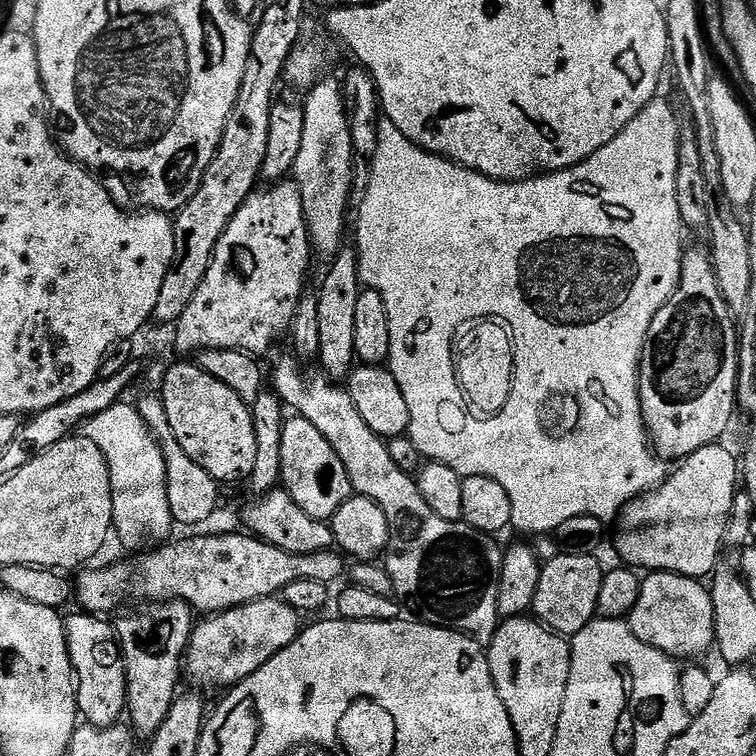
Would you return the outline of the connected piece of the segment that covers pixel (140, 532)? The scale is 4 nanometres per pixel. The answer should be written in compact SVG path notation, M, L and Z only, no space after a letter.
M126 402L116 403L82 424L82 434L102 454L110 470L112 483L112 527L115 535L128 544L143 540L164 542L174 529L170 498L166 498L166 462L160 443L153 436L139 411Z

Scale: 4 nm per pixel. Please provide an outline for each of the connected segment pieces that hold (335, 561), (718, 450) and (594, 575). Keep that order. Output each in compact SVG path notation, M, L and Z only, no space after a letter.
M251 534L244 536L192 536L189 540L180 540L177 544L165 543L156 546L153 552L140 556L137 560L128 560L125 564L112 564L109 568L92 568L89 572L81 571L80 577L74 580L74 596L80 599L79 607L89 614L109 614L119 604L127 600L132 602L159 602L161 600L185 600L190 607L200 614L215 614L228 608L237 608L239 604L261 600L267 596L283 593L290 582L298 582L302 578L317 580L332 586L340 575L345 575L345 557L339 551L315 552L314 554L294 554L284 552L278 546L267 544Z
M717 442L694 450L679 461L680 469L675 469L659 488L636 496L625 506L624 529L616 536L616 552L625 565L697 578L715 573L721 559L720 543L724 536L726 540L738 495L738 460L722 445Z
M564 552L547 561L540 569L538 590L534 594L531 606L535 619L565 638L571 638L577 632L585 631L591 625L588 623L594 618L597 619L598 590L602 590L602 578L605 574L605 569L600 568L596 559L595 555Z

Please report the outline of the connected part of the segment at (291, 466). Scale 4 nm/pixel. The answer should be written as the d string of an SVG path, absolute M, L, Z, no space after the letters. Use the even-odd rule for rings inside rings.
M299 414L284 421L280 479L284 491L315 520L331 521L342 502L346 502L354 494L342 458L338 458L330 442L326 442L326 438L318 434L318 426L314 426L305 416Z

